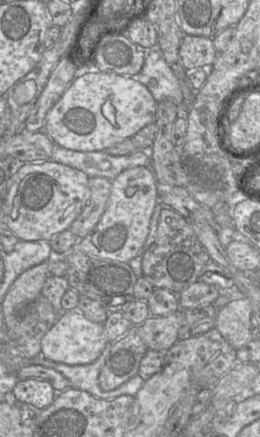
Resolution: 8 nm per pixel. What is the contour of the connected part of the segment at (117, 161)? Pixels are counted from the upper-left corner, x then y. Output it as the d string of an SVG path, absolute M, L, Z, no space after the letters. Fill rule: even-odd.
M55 144L50 160L83 171L88 177L104 177L113 180L122 171L137 166L150 167L149 149L114 156L104 151L74 151Z

